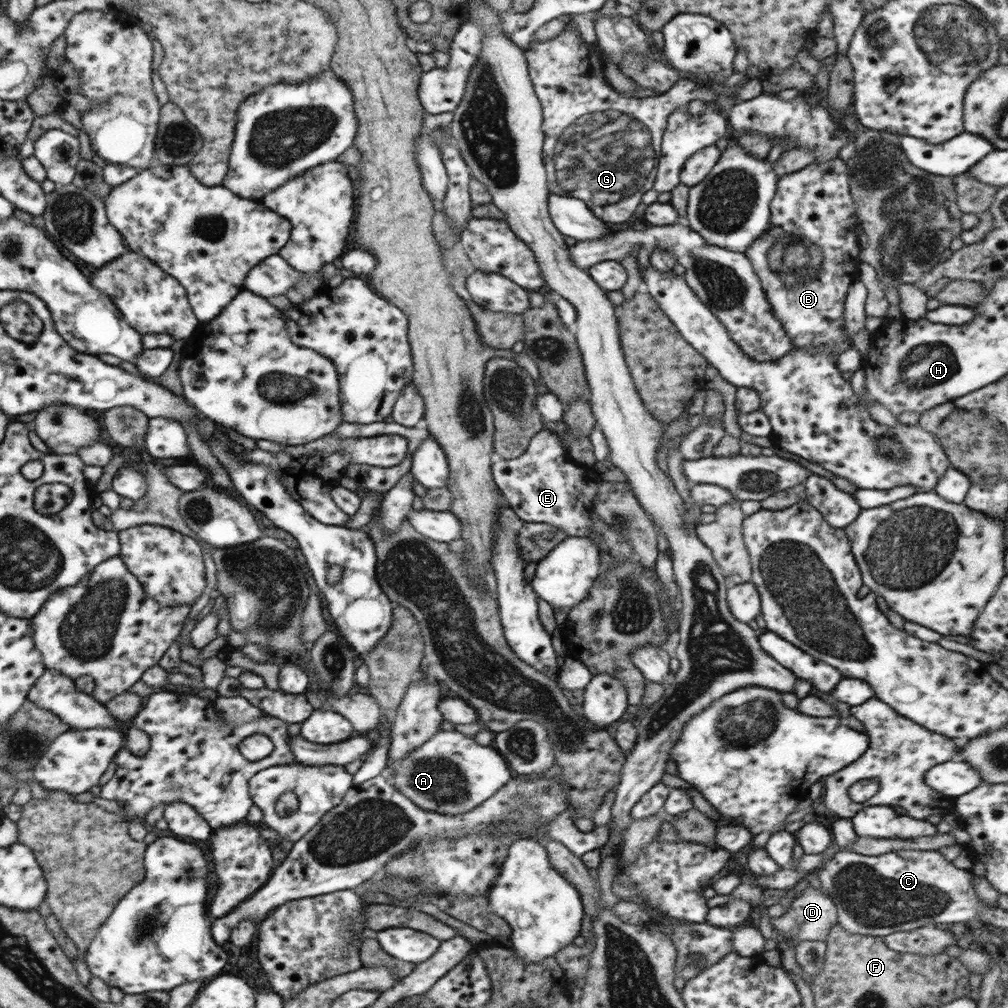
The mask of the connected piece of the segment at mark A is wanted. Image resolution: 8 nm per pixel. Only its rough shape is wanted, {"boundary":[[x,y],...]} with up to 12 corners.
{"boundary":[[440,730],[390,763],[418,808],[466,814],[513,773],[494,746]]}

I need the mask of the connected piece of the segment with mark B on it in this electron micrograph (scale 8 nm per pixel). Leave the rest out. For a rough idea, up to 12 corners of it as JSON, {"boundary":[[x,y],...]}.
{"boundary":[[846,163],[781,177],[745,253],[792,349],[853,346]]}

